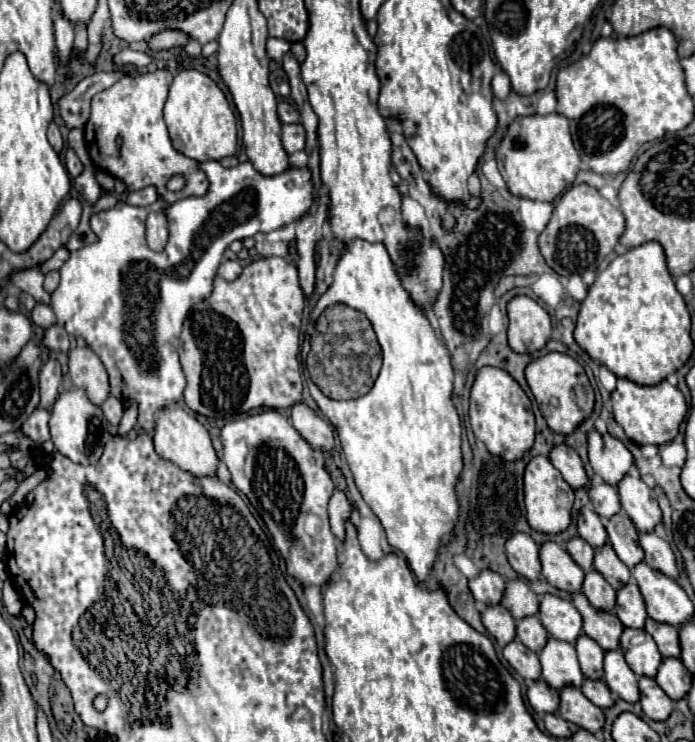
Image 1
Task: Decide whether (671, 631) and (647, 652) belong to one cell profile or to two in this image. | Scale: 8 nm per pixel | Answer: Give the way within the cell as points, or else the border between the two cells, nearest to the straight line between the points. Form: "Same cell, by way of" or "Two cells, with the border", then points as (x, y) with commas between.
Two cells, with the border (644, 634), (649, 633), (653, 637), (664, 659)

